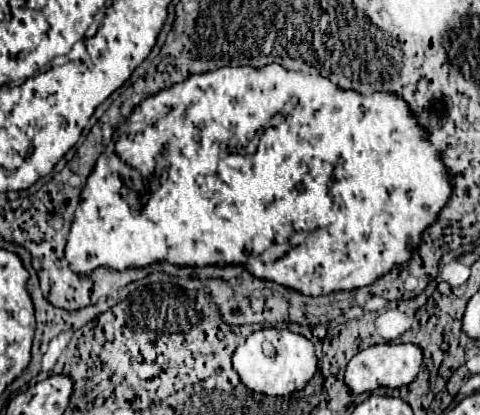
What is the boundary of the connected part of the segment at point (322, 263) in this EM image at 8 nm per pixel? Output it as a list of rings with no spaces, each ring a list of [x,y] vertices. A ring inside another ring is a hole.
[[[266,65],[264,69],[254,67],[222,67],[210,73],[192,75],[186,81],[160,91],[158,95],[148,97],[140,107],[132,111],[126,123],[116,131],[112,143],[108,145],[108,153],[118,155],[124,159],[126,165],[142,171],[144,175],[152,173],[158,155],[166,159],[166,165],[160,171],[160,189],[152,193],[144,193],[144,205],[134,217],[126,205],[128,187],[118,173],[112,173],[108,167],[104,171],[94,171],[88,177],[86,189],[82,191],[82,203],[76,209],[74,223],[68,235],[66,245],[66,259],[76,273],[90,273],[92,269],[106,265],[112,269],[126,269],[126,267],[144,267],[158,261],[168,261],[174,265],[190,265],[190,267],[204,267],[204,265],[228,265],[228,263],[242,263],[250,269],[254,277],[276,281],[284,287],[296,289],[304,295],[326,295],[332,291],[342,289],[358,289],[372,285],[378,277],[388,273],[394,265],[406,265],[410,259],[411,250],[420,245],[422,231],[438,217],[440,209],[446,205],[450,197],[450,181],[444,173],[444,165],[440,155],[436,153],[428,135],[424,135],[422,127],[418,125],[416,117],[412,115],[410,107],[398,99],[394,93],[372,93],[362,95],[356,91],[342,91],[340,87],[332,85],[324,77],[314,77],[302,71],[286,71],[280,65]],[[272,243],[282,245],[282,255],[278,257],[262,257]]]

